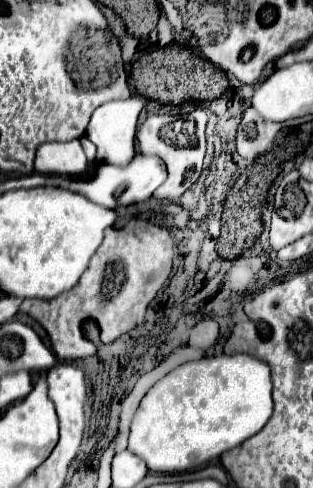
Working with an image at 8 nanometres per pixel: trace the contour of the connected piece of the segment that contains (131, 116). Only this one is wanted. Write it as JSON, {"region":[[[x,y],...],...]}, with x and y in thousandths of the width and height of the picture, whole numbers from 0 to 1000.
{"region":[[[422,197],[409,205],[364,205],[313,217],[288,242],[275,279],[307,295],[313,316],[307,328],[326,336],[364,336],[364,340],[409,340],[422,324],[435,320],[435,258],[441,258],[441,238],[460,221],[460,201],[454,197]]]}

